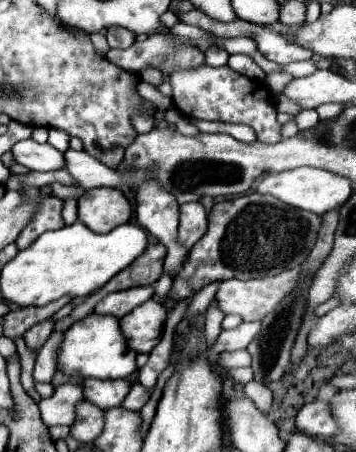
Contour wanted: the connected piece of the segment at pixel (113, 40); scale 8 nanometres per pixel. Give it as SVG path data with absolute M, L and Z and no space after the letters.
M111 27L107 31L107 41L109 41L109 47L119 47L119 49L127 49L135 43L135 35L131 31L125 31L121 27Z

